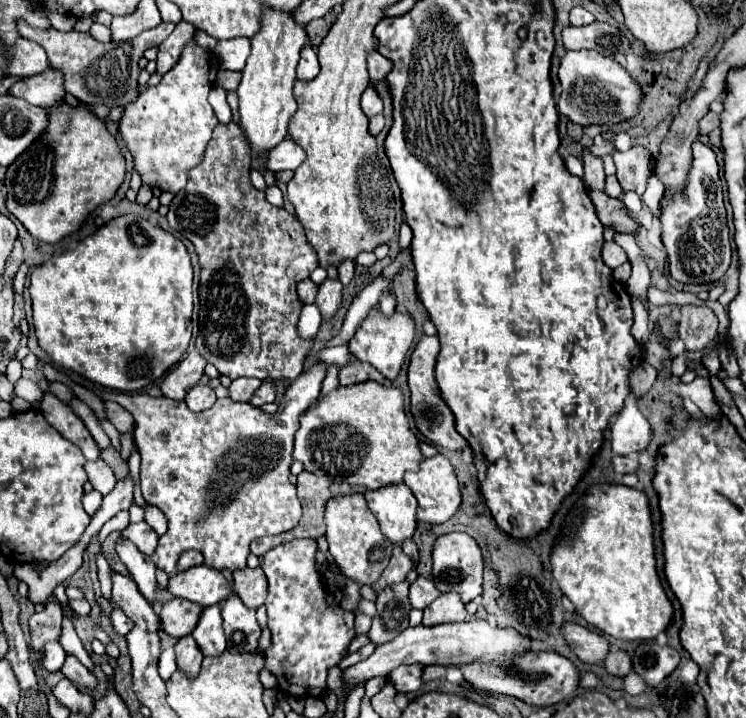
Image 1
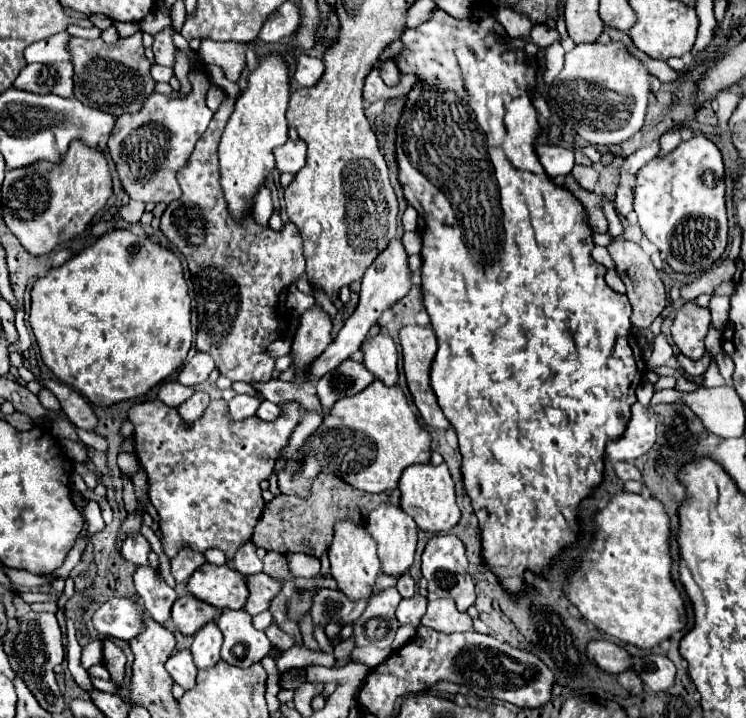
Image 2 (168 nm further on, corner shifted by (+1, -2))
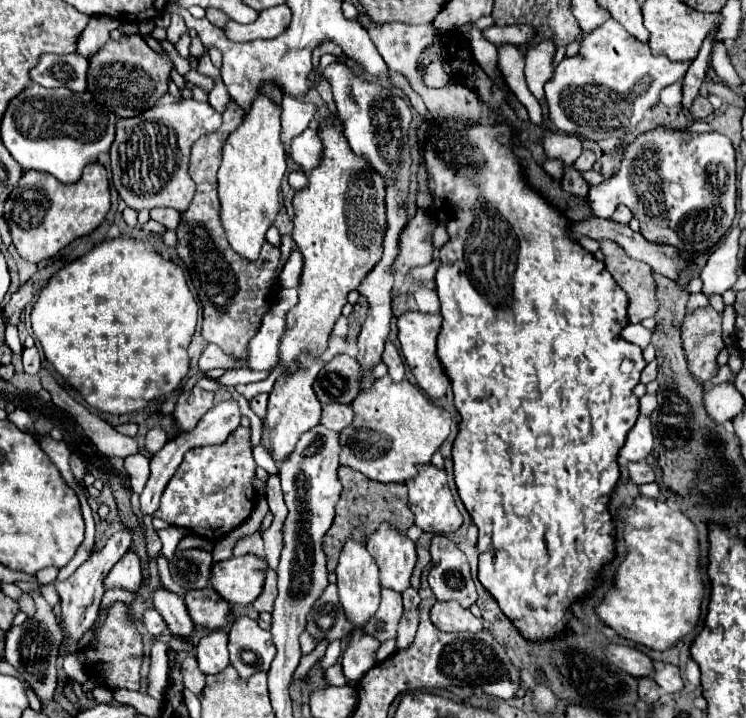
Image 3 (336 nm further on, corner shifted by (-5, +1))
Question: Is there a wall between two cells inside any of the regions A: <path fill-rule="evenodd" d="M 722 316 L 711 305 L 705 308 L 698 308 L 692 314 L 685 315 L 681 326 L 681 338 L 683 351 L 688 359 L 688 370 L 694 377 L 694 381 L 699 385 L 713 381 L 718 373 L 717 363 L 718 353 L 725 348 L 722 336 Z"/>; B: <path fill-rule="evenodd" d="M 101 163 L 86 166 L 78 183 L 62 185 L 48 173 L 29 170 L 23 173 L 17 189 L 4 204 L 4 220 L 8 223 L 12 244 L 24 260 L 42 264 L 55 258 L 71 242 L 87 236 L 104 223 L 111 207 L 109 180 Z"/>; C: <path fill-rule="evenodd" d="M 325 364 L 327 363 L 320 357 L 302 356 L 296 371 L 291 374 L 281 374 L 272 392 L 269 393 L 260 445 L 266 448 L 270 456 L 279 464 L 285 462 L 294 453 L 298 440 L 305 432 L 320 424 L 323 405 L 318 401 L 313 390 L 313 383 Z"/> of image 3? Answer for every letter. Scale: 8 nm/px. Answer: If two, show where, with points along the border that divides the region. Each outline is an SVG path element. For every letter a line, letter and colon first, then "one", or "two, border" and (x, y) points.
A: one
B: one
C: one

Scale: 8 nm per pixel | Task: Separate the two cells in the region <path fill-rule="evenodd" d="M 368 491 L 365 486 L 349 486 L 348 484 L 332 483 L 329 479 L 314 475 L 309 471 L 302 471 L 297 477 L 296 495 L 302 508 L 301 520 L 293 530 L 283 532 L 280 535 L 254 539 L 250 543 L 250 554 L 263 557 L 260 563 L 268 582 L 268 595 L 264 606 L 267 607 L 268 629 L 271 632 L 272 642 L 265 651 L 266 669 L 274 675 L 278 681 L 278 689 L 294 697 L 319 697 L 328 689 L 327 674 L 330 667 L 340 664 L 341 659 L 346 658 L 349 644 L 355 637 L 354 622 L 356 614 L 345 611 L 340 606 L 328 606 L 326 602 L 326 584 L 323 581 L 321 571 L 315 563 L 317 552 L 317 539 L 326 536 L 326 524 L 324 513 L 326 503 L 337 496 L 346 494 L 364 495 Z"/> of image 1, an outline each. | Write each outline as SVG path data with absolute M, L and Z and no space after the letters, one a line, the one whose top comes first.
M302 471L297 477L296 495L299 498L302 508L301 520L297 523L297 526L293 527L293 530L283 532L280 535L264 538L254 539L250 543L250 554L256 555L257 557L263 557L267 551L282 545L283 543L293 541L293 539L306 538L317 540L319 537L326 536L326 524L324 513L326 511L326 503L337 496L346 494L361 494L364 495L368 491L365 486L349 486L348 484L332 483L329 479L322 476L314 475L309 471Z
M293 539L267 551L260 563L268 582L268 595L264 606L267 607L268 629L272 638L271 645L263 653L266 669L276 677L278 689L294 697L321 698L328 689L328 669L337 666L341 659L346 658L347 648L355 637L356 614L345 611L340 606L328 606L326 602L326 584L315 563L317 545L317 540Z

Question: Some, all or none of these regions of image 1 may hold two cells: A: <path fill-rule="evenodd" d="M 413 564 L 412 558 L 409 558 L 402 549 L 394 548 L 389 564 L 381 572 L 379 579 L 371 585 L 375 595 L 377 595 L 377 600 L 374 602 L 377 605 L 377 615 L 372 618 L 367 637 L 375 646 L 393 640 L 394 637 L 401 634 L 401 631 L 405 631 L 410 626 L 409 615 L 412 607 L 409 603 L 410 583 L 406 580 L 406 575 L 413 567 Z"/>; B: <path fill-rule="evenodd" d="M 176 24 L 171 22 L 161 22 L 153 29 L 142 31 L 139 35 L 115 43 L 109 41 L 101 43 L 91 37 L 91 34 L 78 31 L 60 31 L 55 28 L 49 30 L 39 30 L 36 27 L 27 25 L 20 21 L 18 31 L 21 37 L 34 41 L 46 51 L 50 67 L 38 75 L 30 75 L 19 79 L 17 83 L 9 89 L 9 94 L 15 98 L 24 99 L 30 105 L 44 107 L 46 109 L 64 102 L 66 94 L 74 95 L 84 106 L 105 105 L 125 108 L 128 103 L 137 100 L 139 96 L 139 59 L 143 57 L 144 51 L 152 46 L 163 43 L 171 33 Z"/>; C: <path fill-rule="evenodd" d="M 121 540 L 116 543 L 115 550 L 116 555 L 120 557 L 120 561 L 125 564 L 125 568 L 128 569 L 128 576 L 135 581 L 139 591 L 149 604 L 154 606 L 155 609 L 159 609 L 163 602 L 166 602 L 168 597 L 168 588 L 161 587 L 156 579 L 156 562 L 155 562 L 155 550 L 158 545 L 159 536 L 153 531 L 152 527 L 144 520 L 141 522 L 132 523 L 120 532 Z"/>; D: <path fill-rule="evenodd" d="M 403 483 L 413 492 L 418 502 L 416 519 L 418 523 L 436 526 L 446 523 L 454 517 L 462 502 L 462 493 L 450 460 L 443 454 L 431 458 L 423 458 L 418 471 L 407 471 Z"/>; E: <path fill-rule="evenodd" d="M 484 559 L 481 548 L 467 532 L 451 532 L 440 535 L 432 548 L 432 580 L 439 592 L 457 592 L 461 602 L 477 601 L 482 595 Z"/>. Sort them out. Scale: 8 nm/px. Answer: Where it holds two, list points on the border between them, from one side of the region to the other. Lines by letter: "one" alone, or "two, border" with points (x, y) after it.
A: two, border (406, 580), (385, 586), (376, 594)
B: two, border (50, 66), (59, 68), (62, 71), (66, 93)
C: two, border (121, 539), (128, 540), (144, 554), (154, 557)
D: one
E: one

